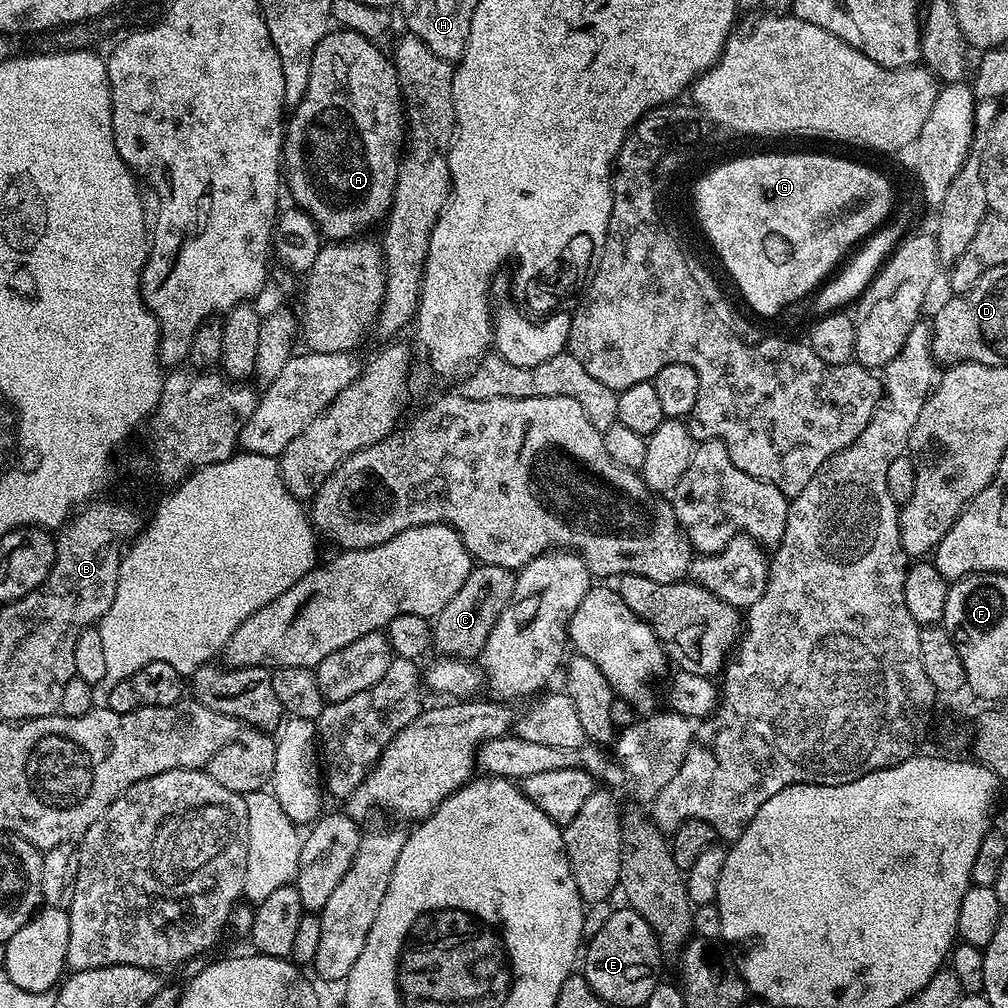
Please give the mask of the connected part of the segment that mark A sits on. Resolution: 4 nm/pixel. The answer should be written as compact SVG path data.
M337 27L330 30L318 42L314 50L314 58L310 66L310 82L306 82L306 94L302 94L300 101L291 109L290 115L286 120L284 129L284 155L282 157L282 180L288 184L288 192L292 195L291 203L295 207L301 208L303 212L308 212L310 218L318 226L321 237L328 242L351 242L357 238L363 237L364 232L371 224L379 225L387 217L389 208L392 207L392 195L394 186L398 178L400 161L402 159L402 149L406 143L406 117L404 115L404 100L400 97L400 87L396 71L392 65L391 59L379 48L379 43L360 33L352 32L348 28Z

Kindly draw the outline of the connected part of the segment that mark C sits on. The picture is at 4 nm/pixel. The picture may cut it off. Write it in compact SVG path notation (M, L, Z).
M477 563L466 582L462 582L462 590L458 590L434 617L432 643L435 651L444 658L471 661L479 657L486 646L486 638L490 638L490 630L494 630L494 622L498 622L498 614L506 610L515 585L513 569Z

